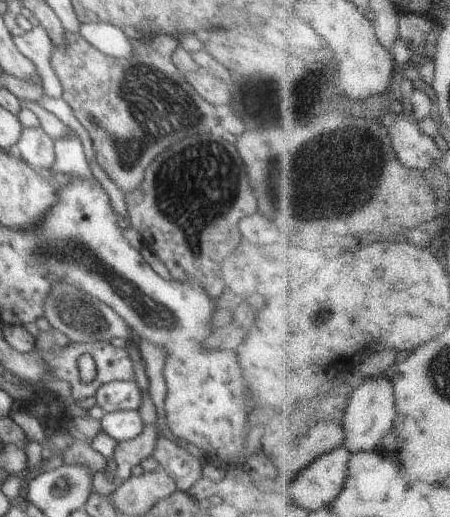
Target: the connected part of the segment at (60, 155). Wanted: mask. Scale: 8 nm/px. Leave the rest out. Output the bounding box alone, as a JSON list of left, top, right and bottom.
[48,133,101,187]

